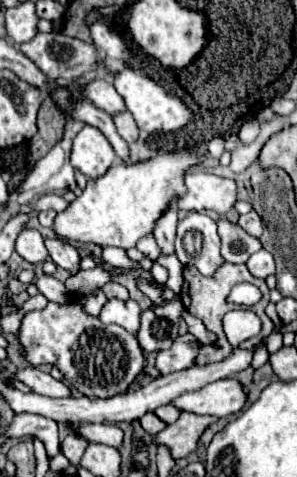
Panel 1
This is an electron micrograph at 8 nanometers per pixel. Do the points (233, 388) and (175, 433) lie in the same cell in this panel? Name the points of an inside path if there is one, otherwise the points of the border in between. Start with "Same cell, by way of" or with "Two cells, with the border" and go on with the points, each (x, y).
Two cells, with the border (182, 411), (184, 411), (185, 413), (217, 416), (219, 419)

